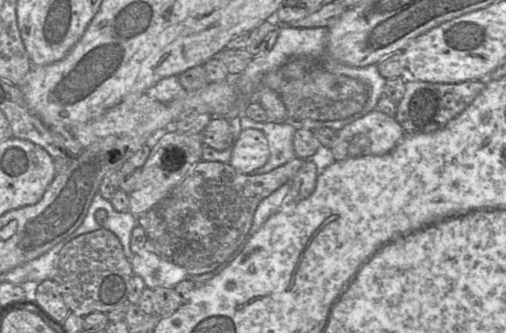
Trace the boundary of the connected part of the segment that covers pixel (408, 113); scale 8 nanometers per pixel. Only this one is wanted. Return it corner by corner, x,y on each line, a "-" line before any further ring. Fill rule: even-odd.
407,80
404,95
396,107
395,119
405,133
436,132
463,112
484,89
487,82
472,80
458,83
432,83

